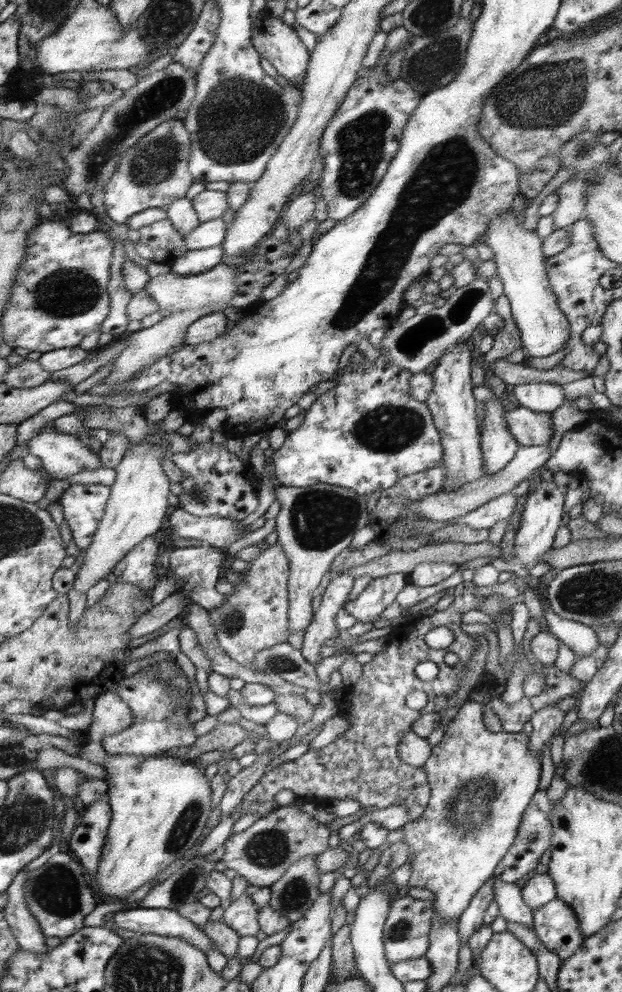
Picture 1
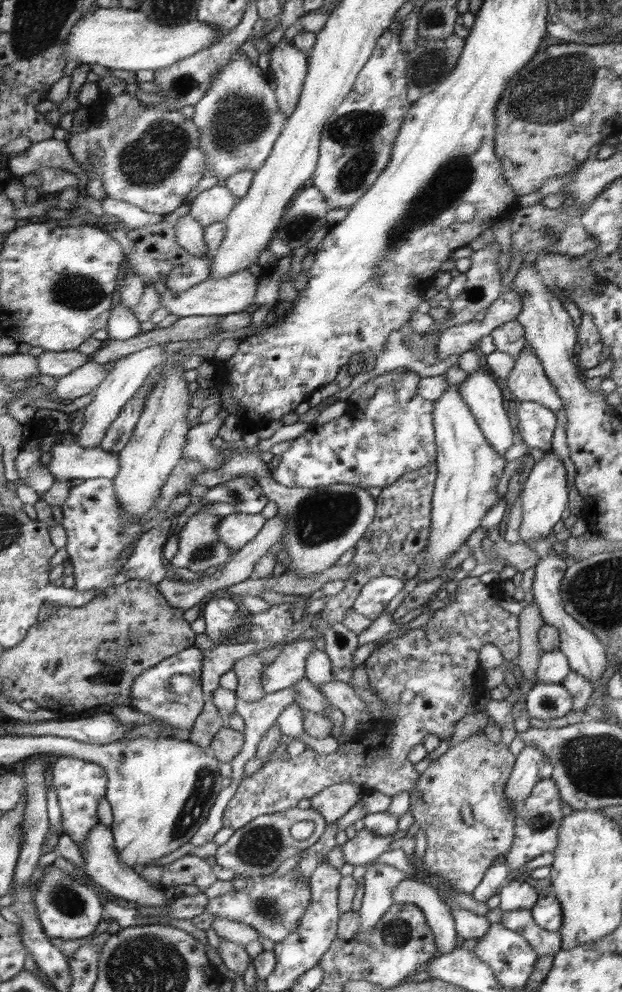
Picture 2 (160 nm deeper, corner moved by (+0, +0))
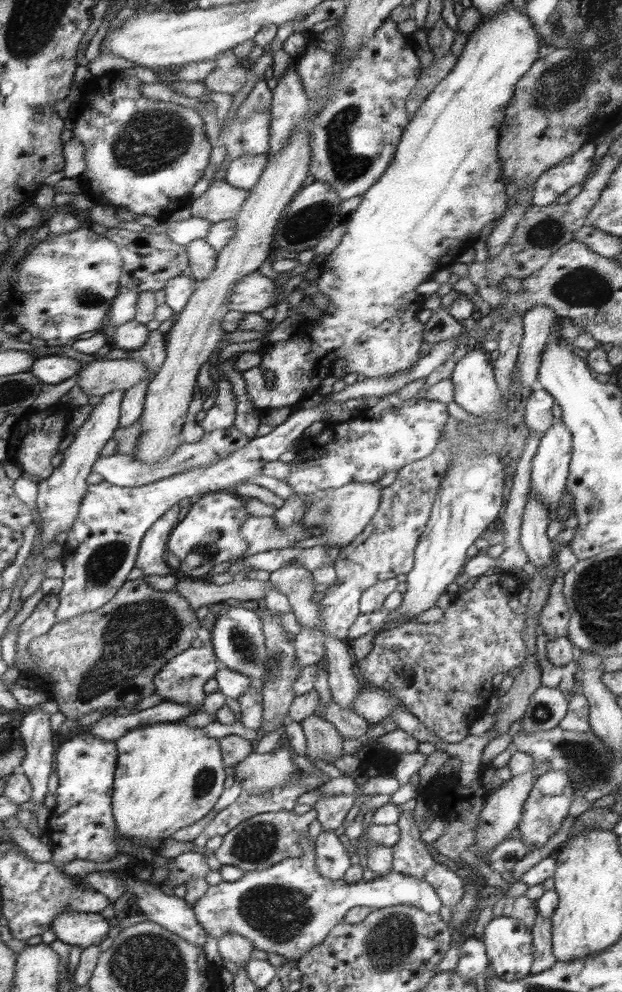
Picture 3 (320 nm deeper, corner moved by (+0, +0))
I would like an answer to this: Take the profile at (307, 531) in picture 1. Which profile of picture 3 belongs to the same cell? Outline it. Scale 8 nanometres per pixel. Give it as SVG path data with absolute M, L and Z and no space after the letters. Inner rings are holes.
M350 483L340 488L328 488L314 494L304 494L301 497L307 507L303 519L296 526L302 526L310 538L326 538L324 548L335 553L339 548L350 545L350 542L362 534L370 519L377 513L381 501L382 487L376 483Z

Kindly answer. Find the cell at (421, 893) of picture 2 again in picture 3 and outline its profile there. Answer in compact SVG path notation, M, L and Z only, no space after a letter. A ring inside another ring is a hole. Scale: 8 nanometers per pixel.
M309 835L299 838L299 847L303 855L298 858L284 859L279 865L274 865L266 870L245 872L238 882L220 882L216 886L209 886L206 894L194 904L193 911L199 924L212 938L220 939L224 935L236 934L252 942L254 948L264 950L267 954L277 953L284 959L300 959L312 948L324 943L330 931L342 923L344 916L356 906L382 909L388 906L414 906L426 914L440 914L442 902L437 890L428 882L406 877L404 874L390 872L388 876L379 879L362 880L358 884L348 884L344 880L328 880L316 870L317 858L314 852L315 844Z

